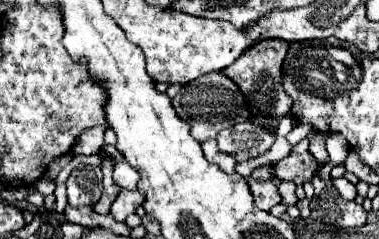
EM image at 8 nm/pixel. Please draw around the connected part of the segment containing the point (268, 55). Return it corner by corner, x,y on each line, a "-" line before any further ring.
265,40
265,44
257,44
257,48
249,48
249,52
241,56
241,60
233,62
229,68
223,70
223,74
231,78
243,92
249,106
251,122
257,126
265,126
273,132
277,130
279,120
291,114
291,106
293,106
291,98
283,90
283,76
281,76
281,66
287,50
289,44
285,44
283,40

